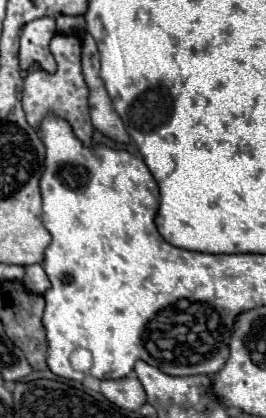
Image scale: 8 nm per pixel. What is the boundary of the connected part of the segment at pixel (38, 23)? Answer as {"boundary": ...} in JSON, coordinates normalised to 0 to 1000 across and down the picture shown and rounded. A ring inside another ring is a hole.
{"boundary":[[[139,43],[109,57],[94,57],[79,77],[79,167],[109,167],[132,148],[177,167],[207,172],[207,144],[184,124],[184,96],[214,77],[207,43]]]}

